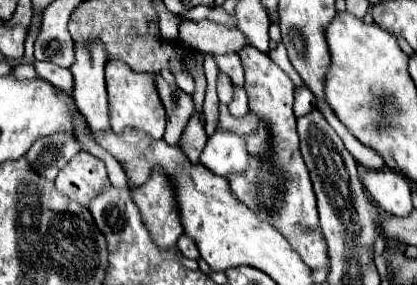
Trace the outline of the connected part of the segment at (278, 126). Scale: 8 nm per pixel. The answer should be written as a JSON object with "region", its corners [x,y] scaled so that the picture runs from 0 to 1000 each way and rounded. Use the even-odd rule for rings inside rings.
{"region":[[[588,165],[573,179],[573,200],[578,200],[583,242],[588,242],[588,319],[597,340],[597,389],[612,396],[616,411],[626,411],[635,425],[635,439],[645,439],[645,467],[655,481],[655,537],[664,537],[664,565],[602,558],[602,579],[597,579],[597,593],[588,593],[588,607],[544,621],[549,656],[578,712],[588,712],[626,768],[645,775],[669,818],[683,825],[683,839],[717,888],[717,902],[731,916],[731,930],[741,930],[741,944],[779,944],[779,930],[784,930],[784,853],[779,853],[779,832],[765,818],[765,754],[760,754],[760,719],[755,719],[755,677],[751,677],[751,649],[746,649],[736,586],[731,586],[727,551],[717,537],[717,474],[707,453],[707,404],[703,404],[707,298],[698,291],[688,256],[679,242],[669,242],[669,228],[659,228],[645,207],[645,193],[626,186],[621,172]]]}

